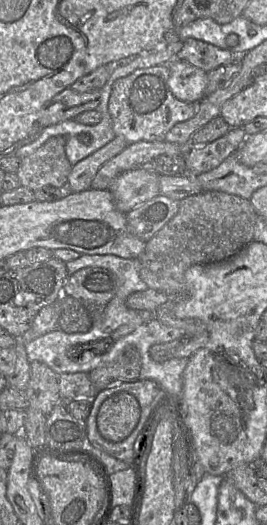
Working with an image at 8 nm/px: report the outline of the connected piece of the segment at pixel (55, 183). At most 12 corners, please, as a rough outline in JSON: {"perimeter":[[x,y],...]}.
{"perimeter":[[55,136],[22,158],[21,186],[66,188],[73,166],[65,137]]}

